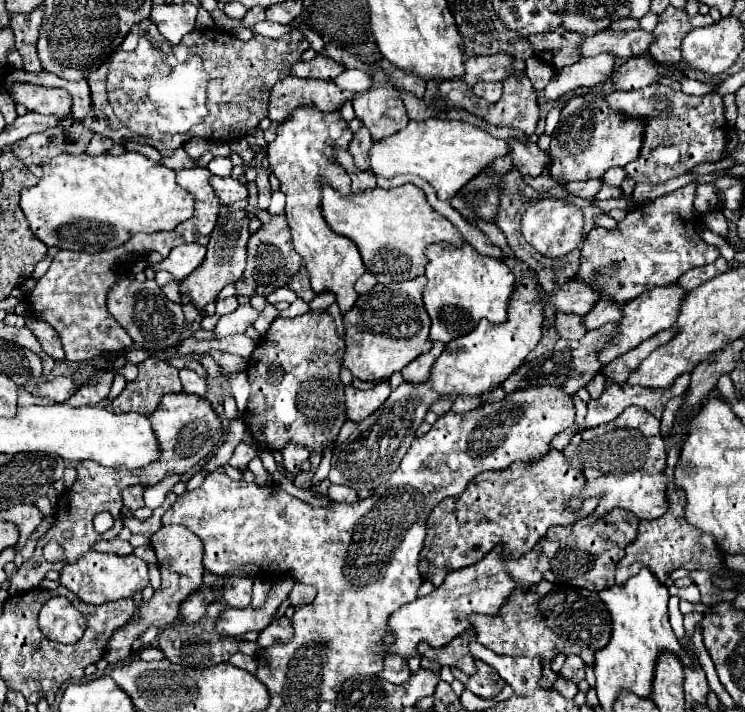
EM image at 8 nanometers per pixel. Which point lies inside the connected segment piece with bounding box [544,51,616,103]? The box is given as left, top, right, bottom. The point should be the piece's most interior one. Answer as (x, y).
(589, 72)

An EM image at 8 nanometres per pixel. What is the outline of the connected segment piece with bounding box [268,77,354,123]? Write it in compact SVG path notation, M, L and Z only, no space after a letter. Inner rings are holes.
M286 77L270 91L268 119L280 123L296 105L306 105L308 101L316 103L318 109L340 109L340 105L352 97L354 93L338 89L332 81Z

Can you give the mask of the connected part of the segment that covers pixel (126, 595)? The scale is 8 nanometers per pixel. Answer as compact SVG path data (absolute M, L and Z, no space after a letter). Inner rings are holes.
M90 549L74 565L64 565L64 569L60 571L60 583L68 587L72 593L76 593L80 601L92 603L92 605L132 599L136 593L140 593L148 585L148 565L144 559L136 555L120 557L114 553L98 553Z

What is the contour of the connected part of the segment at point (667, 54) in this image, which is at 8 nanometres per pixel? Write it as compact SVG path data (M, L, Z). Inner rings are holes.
M672 5L666 7L666 11L660 15L658 25L654 29L654 41L650 43L650 55L666 65L666 67L676 67L682 71L682 75L690 79L704 79L704 75L694 73L684 65L684 59L680 57L680 41L684 39L684 33L694 27L704 27L710 25L712 17L710 15L694 15L688 17L686 9L676 9Z

